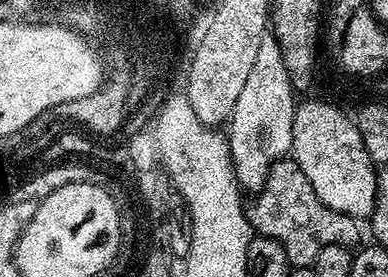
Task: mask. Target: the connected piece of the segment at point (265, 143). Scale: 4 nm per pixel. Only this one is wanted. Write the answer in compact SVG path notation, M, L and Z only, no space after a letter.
M265 33L258 41L254 69L250 69L246 85L242 85L242 93L238 93L238 101L232 110L232 132L226 135L241 192L259 191L274 164L291 152L291 129L297 106L297 102L292 101L292 94L292 78L286 69L286 61L282 61L282 49L275 35Z

